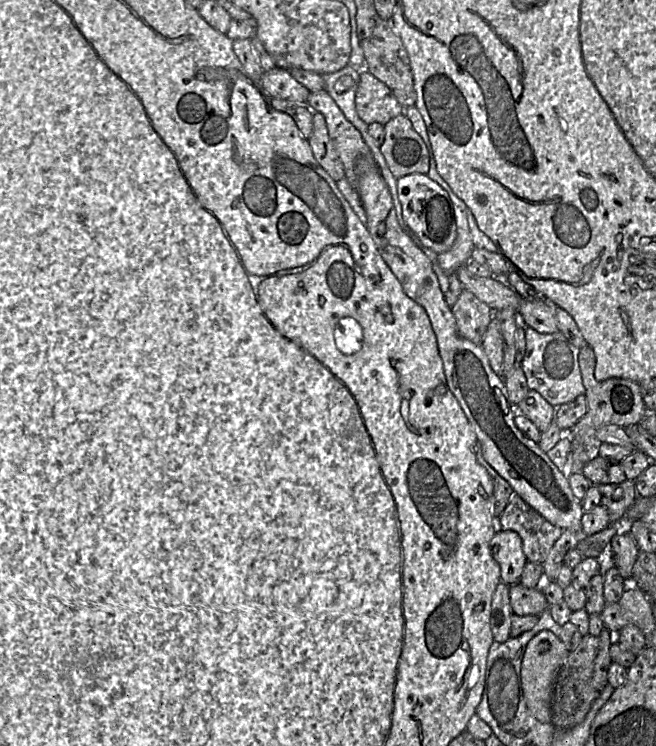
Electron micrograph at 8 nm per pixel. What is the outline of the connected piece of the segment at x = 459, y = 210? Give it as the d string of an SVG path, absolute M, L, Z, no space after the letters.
M432 147L429 154L429 171L427 176L438 183L449 195L454 205L457 236L452 247L443 253L438 254L436 263L447 274L456 273L457 269L465 266L466 262L471 259L471 254L475 248L468 225L469 208L466 204L453 192L451 187L444 181L436 169L436 163Z

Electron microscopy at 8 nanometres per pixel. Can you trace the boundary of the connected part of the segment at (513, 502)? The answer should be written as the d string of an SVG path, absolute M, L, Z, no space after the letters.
M513 493L502 514L497 518L500 530L513 530L522 538L522 548L530 562L544 563L563 529L553 525Z

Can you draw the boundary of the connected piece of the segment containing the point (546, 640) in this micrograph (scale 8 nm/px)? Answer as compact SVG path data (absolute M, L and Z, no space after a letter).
M542 630L527 644L521 663L521 683L523 701L531 714L541 723L551 722L551 705L557 675L570 650L557 635L549 630Z

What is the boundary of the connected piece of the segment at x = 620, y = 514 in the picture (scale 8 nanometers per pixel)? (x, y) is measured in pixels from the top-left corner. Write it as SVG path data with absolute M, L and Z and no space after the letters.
M634 480L596 485L601 493L601 504L607 509L611 523L625 521L627 509L637 498Z

